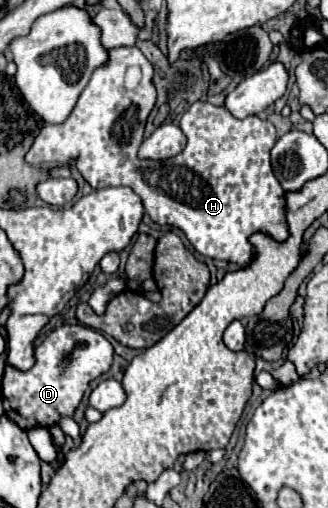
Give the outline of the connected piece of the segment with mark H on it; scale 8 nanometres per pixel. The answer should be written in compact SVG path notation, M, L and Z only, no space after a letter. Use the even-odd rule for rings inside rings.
M112 48L108 66L94 70L88 86L80 94L78 104L64 124L50 124L40 130L32 148L26 154L26 162L30 166L52 166L52 164L74 164L82 178L92 188L106 186L130 186L140 198L146 214L160 226L180 228L190 244L208 258L218 258L226 262L234 262L238 266L248 264L252 256L252 248L248 246L248 236L252 232L268 232L276 240L288 238L286 220L284 220L284 190L270 166L270 150L276 142L276 128L268 120L260 120L256 116L248 116L244 120L234 118L224 106L212 106L204 102L192 104L184 112L179 127L186 134L188 144L184 152L170 158L170 166L162 166L156 160L140 160L138 148L144 140L146 118L156 104L156 88L152 82L154 68L144 58L144 54L134 48ZM136 66L140 70L140 78L136 84L126 84L128 70Z

